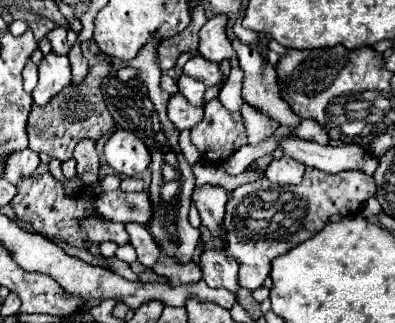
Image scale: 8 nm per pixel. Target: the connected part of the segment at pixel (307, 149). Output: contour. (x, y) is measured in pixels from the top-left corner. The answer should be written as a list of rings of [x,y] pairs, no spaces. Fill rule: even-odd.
[[[296,134],[292,138],[284,138],[284,142],[278,142],[278,146],[284,150],[286,156],[296,158],[298,162],[336,174],[342,170],[362,170],[372,176],[378,167],[378,160],[372,156],[366,156],[364,146],[358,144],[346,144],[346,146],[320,146],[318,142],[308,142]]]

